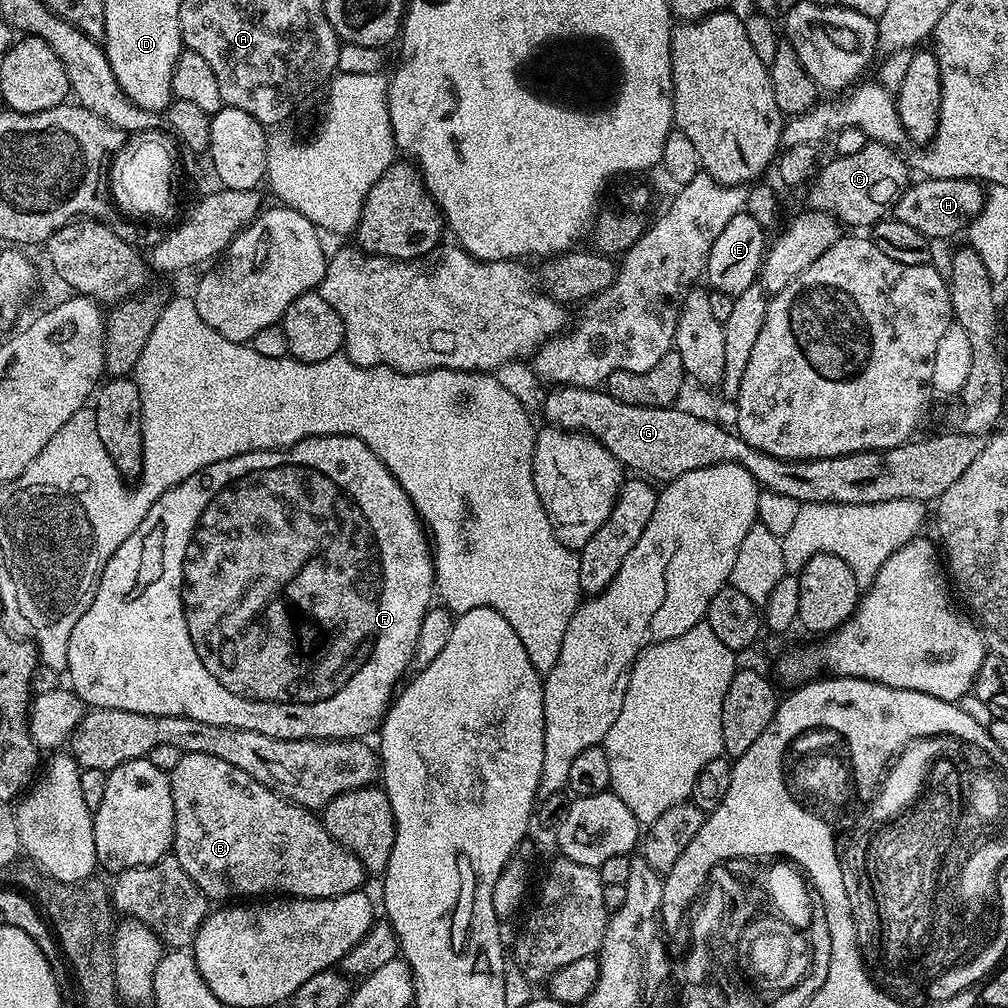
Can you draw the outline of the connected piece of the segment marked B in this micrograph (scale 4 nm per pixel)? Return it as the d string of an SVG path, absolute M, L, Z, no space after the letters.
M183 754L170 779L174 798L172 852L182 870L190 874L209 901L232 902L237 898L264 898L269 894L317 900L358 892L365 887L362 862L324 829L315 811L289 804L274 790L266 790L262 782L254 782L250 774L230 766L230 762L222 762L222 758L213 758L211 754Z

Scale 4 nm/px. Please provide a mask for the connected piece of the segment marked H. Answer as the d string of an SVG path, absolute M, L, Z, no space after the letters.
M942 178L909 183L894 205L894 218L898 222L906 222L906 226L918 230L918 234L927 236L929 241L948 240L965 231L973 218L982 210L986 188L979 180L959 180L958 178Z

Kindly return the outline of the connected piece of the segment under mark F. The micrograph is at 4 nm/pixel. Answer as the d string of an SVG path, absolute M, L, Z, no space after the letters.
M310 436L307 440L300 440L293 444L291 448L238 454L234 458L214 462L210 466L198 470L198 474L190 474L190 478L186 478L186 482L178 482L178 486L166 490L166 494L162 494L162 498L158 498L158 502L154 502L154 506L150 506L150 510L144 515L142 522L134 530L134 534L130 534L130 538L126 538L126 542L122 542L122 546L118 546L118 550L114 550L110 562L106 562L106 566L102 570L96 593L86 614L82 614L82 618L78 618L78 622L74 622L74 630L70 630L68 667L66 669L66 677L68 676L69 681L67 680L67 683L76 693L76 697L89 709L113 708L114 710L130 710L138 714L198 718L198 722L214 722L214 726L234 726L242 730L258 730L258 734L270 734L270 738L286 738L287 740L355 740L364 738L369 735L367 732L375 733L379 729L380 721L383 720L388 705L394 699L394 689L405 679L404 671L409 671L414 654L414 642L418 642L418 629L422 626L422 618L434 604L435 578L436 570L434 556L430 551L430 540L426 535L426 528L420 515L416 513L416 507L412 505L406 490L402 490L402 486L394 478L394 474L390 474L390 470L380 461L378 454L374 454L374 450L370 450L370 446L366 446L366 442L353 436Z

